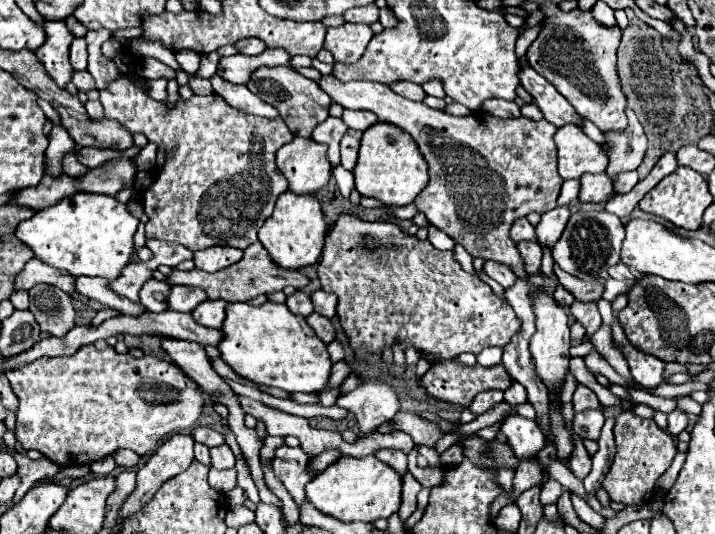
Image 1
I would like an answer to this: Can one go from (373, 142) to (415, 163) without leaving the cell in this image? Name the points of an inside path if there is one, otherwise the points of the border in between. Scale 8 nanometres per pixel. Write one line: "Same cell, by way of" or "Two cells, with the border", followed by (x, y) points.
Same cell, by way of (393, 154)

